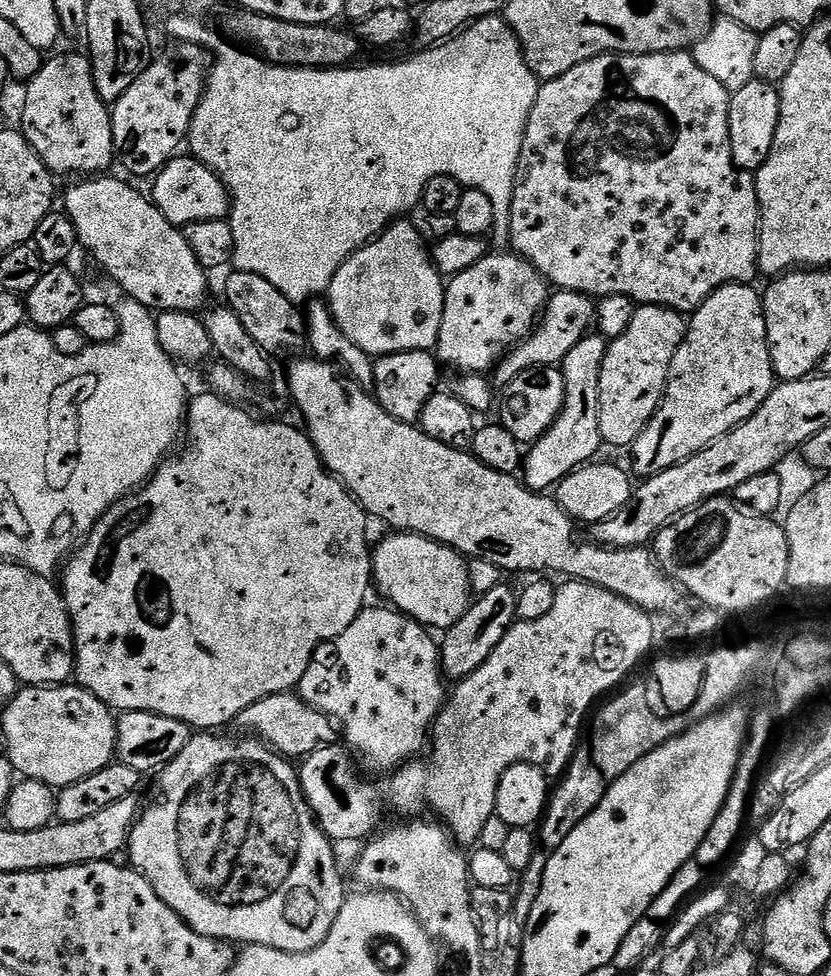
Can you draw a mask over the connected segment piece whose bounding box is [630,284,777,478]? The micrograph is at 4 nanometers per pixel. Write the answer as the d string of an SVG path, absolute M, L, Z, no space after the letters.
M727 284L714 290L714 294L710 294L710 298L706 298L706 302L702 302L702 306L691 313L682 346L678 346L674 362L670 362L668 385L660 408L653 414L651 422L645 426L639 438L630 445L637 477L640 475L640 478L647 478L662 474L662 470L670 470L670 466L686 462L686 458L698 454L706 446L746 422L771 394L777 383L776 371L770 362L764 302L761 293L754 289L752 284Z

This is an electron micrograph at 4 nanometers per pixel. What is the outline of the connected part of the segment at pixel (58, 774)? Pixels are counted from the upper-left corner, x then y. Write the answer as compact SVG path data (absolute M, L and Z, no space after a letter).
M75 683L21 687L2 709L2 716L2 731L8 743L6 758L21 777L59 790L70 786L70 782L98 774L98 770L113 763L116 754L113 709Z

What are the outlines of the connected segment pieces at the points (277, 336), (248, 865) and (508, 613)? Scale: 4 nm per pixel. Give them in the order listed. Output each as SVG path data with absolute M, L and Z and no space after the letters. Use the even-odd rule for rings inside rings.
M235 270L229 271L228 274L224 280L227 307L232 308L234 314L238 314L238 322L246 326L246 334L250 334L254 342L258 342L263 352L267 352L272 358L303 353L300 351L305 351L308 342L305 313L301 309L299 312L296 309L299 307L290 298L286 298L286 294L278 290L278 286L270 286L270 282L262 278L262 274Z
M196 734L186 742L182 754L174 758L166 767L159 769L156 780L156 797L152 805L145 807L139 813L138 819L132 825L132 833L128 835L126 856L129 856L131 867L141 872L154 886L154 894L178 914L198 934L202 934L211 940L218 940L233 946L274 946L274 950L283 952L309 952L317 948L330 934L334 926L334 918L342 910L346 902L344 896L344 880L340 877L340 868L336 865L336 852L333 841L320 829L312 815L310 806L304 797L304 791L300 785L299 771L294 767L291 759L285 758L279 752L273 752L268 745L255 738L240 738L244 740L231 740L224 734Z
M502 582L494 586L494 590L489 592L481 591L478 598L473 599L472 605L443 633L439 641L440 646L440 670L449 681L459 682L464 680L474 670L494 654L494 646L506 638L506 634L512 629L512 625L517 623L516 598L518 592L514 587L511 588L508 582Z

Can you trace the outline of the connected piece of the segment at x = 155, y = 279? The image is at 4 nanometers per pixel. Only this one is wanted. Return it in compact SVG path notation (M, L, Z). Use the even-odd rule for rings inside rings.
M112 174L81 179L73 183L76 185L64 196L62 208L74 222L80 239L79 247L83 251L85 248L96 259L97 266L124 291L121 293L127 299L142 302L142 306L146 306L153 313L195 313L203 309L204 299L208 296L208 280L204 277L207 275L205 269L200 267L198 258L194 258L194 250L190 250L190 242L186 242L183 231L166 222L166 218L162 218L162 214L145 193L143 196L126 181L115 180L108 175Z

